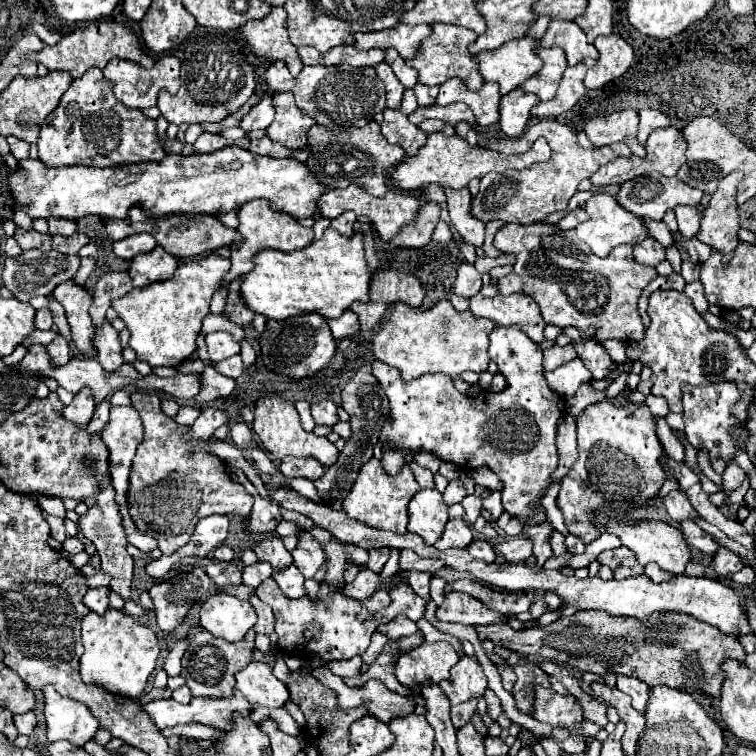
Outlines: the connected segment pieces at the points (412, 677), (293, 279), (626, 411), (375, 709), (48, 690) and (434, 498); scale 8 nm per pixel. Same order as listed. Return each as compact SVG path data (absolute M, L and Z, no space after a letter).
M446 642L422 644L410 652L404 652L396 660L396 678L406 688L422 688L426 684L438 684L448 678L450 668L458 662L456 650Z
M332 228L324 230L320 240L314 240L304 250L280 252L264 248L254 256L254 270L242 274L240 296L254 314L272 320L318 312L324 318L336 318L350 308L352 302L368 302L370 272L364 258L362 232L346 238Z
M612 402L590 404L576 420L578 424L578 460L560 482L556 506L564 514L564 522L572 534L584 544L594 542L600 536L596 528L596 516L632 518L630 512L650 498L654 498L664 480L662 468L662 444L656 434L656 422L652 420L646 404L628 404L618 408Z
M326 666L312 670L314 678L318 678L324 686L332 688L338 692L338 702L344 708L354 708L354 706L368 706L370 714L380 718L382 722L390 724L394 718L402 718L414 712L416 704L410 698L398 696L390 692L380 680L368 680L360 688L350 688L342 682L340 676L332 674Z
M46 686L42 692L50 742L68 740L74 746L84 746L94 738L100 724L82 702L72 702L56 694L52 686Z
M420 490L416 498L412 498L408 512L408 532L422 536L422 540L432 546L448 522L448 506L442 494L438 490Z

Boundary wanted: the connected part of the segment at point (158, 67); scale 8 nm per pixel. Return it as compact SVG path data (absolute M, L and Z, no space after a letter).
M164 54L156 60L156 64L146 70L142 66L136 66L136 62L124 62L124 60L112 60L104 68L104 78L112 82L112 90L120 102L124 102L130 108L150 108L156 106L158 92L166 88L170 94L176 94L180 88L180 60L172 54Z

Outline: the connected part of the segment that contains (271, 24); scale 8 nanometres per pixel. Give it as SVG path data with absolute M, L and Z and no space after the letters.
M272 6L272 12L264 20L246 22L238 28L238 34L258 58L284 60L292 76L302 70L296 46L286 36L286 10L282 6Z

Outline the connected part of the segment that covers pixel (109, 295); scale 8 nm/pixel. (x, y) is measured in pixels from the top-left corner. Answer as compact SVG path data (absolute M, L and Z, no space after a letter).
M108 272L94 286L94 302L90 306L90 316L94 326L100 326L106 318L106 310L114 298L122 298L132 290L132 278L126 272Z

